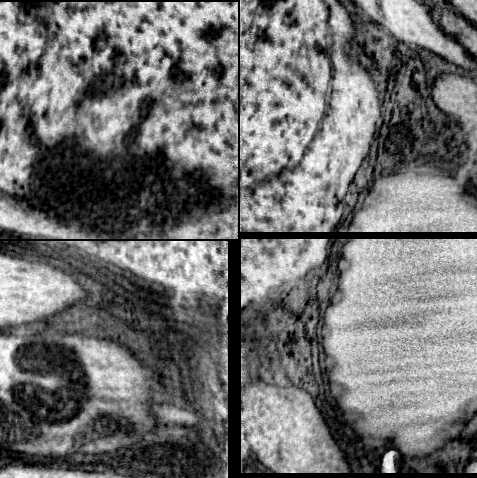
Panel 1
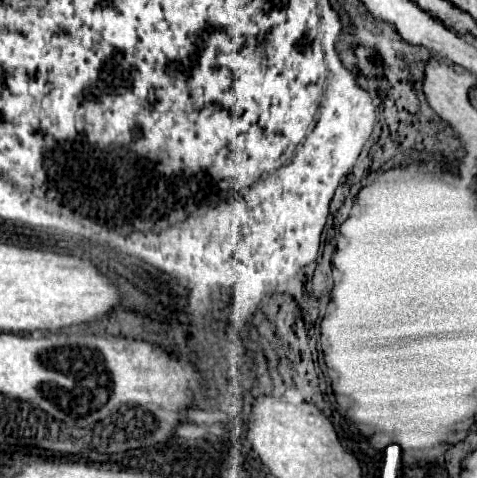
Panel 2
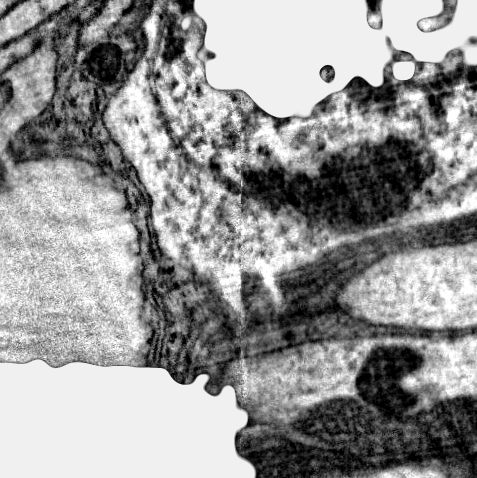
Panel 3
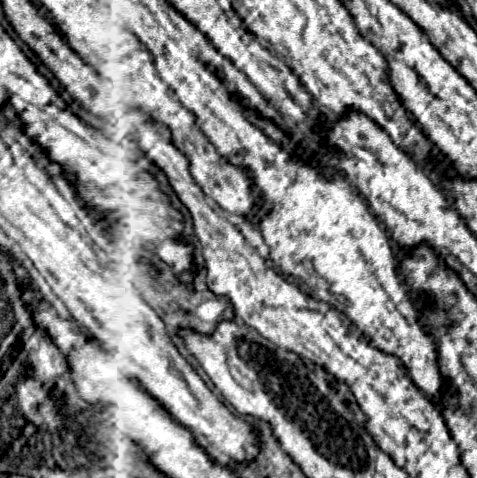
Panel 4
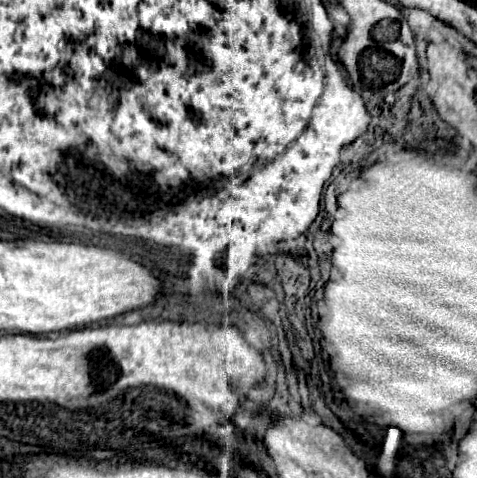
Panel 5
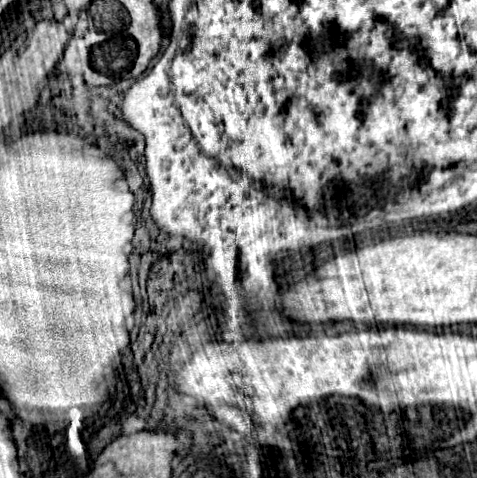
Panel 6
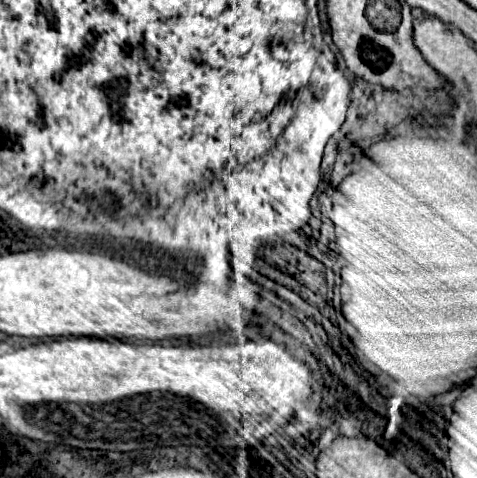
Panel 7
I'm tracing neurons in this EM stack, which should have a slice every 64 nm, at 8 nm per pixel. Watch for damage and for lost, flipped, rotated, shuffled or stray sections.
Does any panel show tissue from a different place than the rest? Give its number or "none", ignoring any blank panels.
4

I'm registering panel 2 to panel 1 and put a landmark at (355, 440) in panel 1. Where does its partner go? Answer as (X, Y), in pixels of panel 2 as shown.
(357, 449)

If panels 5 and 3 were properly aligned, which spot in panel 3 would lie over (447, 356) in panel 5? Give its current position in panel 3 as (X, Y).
(34, 351)

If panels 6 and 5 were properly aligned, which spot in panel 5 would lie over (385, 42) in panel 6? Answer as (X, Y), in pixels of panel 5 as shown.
(97, 46)

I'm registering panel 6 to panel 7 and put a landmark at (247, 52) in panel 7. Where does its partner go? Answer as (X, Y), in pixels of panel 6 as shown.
(236, 51)

